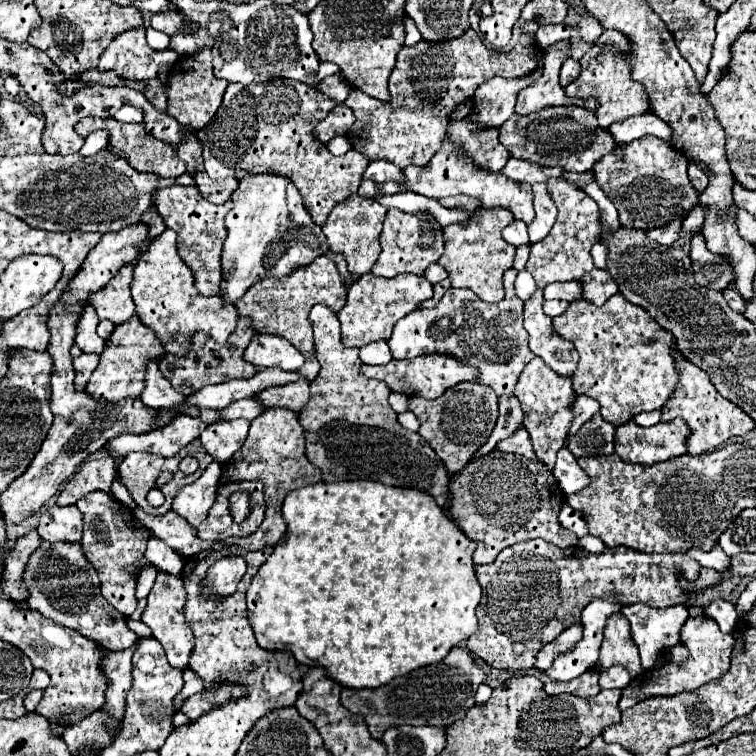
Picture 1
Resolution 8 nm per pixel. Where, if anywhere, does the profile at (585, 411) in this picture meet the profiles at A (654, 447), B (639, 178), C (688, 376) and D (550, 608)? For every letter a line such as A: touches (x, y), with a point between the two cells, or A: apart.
A: apart
B: apart
C: apart
D: apart

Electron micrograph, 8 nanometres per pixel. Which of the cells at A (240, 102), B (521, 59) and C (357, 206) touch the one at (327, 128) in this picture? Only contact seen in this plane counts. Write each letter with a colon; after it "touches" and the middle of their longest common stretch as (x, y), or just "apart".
A: touches (317, 124)
B: touches (353, 115)
C: apart

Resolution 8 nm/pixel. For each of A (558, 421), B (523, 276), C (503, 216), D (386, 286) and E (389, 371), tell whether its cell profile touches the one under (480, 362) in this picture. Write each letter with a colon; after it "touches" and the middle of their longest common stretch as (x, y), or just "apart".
A: touches (520, 375)
B: touches (514, 288)
C: touches (482, 299)
D: touches (397, 322)
E: touches (442, 354)

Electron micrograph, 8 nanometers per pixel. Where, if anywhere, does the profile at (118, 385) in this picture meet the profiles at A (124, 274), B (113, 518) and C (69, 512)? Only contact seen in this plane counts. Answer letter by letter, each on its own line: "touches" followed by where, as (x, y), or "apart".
A: touches (126, 321)
B: apart
C: apart

